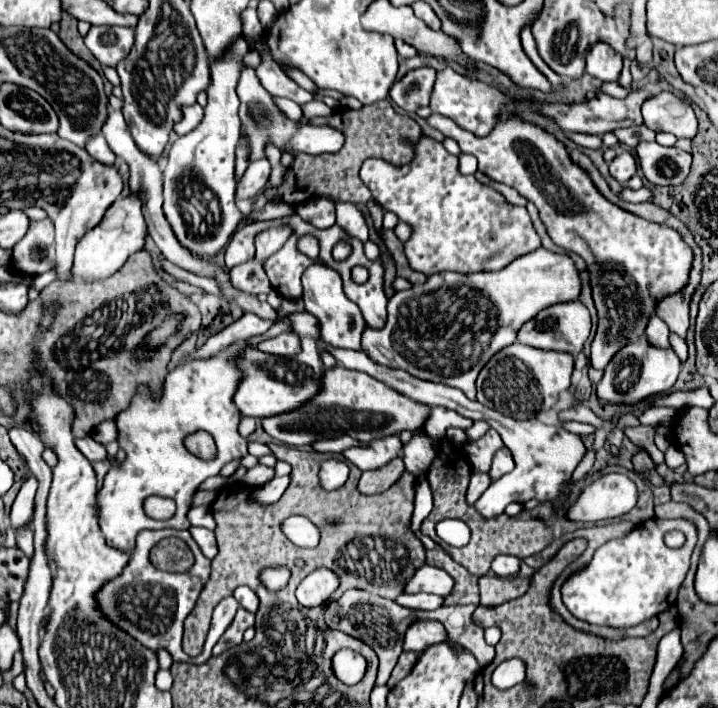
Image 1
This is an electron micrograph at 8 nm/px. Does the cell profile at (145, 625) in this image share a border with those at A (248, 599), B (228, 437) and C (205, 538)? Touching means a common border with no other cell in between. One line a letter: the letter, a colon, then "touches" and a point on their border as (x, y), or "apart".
A: touches (236, 600)
B: touches (155, 529)
C: touches (198, 546)

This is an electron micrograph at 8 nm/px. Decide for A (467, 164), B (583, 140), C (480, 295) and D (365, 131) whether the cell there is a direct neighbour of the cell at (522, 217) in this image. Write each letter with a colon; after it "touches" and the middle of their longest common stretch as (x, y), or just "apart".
A: touches (459, 169)
B: apart
C: touches (485, 270)
D: touches (387, 161)

